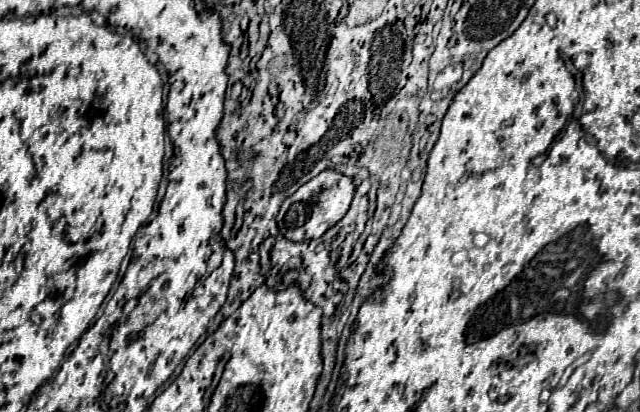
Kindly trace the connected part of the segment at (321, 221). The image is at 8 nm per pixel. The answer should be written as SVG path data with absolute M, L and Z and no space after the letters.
M335 169L321 171L319 175L315 175L311 181L301 185L291 197L283 201L281 211L277 215L279 231L291 241L319 239L329 227L339 223L343 215L349 211L353 193L355 193L355 183L351 177L337 173Z

